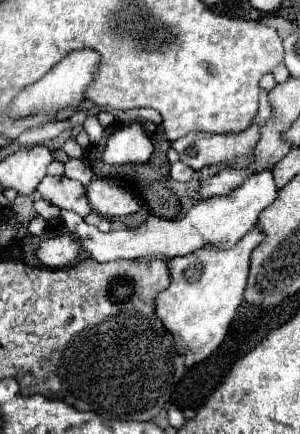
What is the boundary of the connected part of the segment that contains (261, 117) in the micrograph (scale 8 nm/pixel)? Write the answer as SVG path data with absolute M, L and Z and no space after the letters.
M260 97L260 111L256 117L256 123L242 131L242 133L226 133L226 135L208 135L208 133L188 133L172 143L172 147L178 151L180 161L192 167L194 171L218 163L228 161L238 155L250 157L252 149L258 141L260 127L270 115L268 97Z

